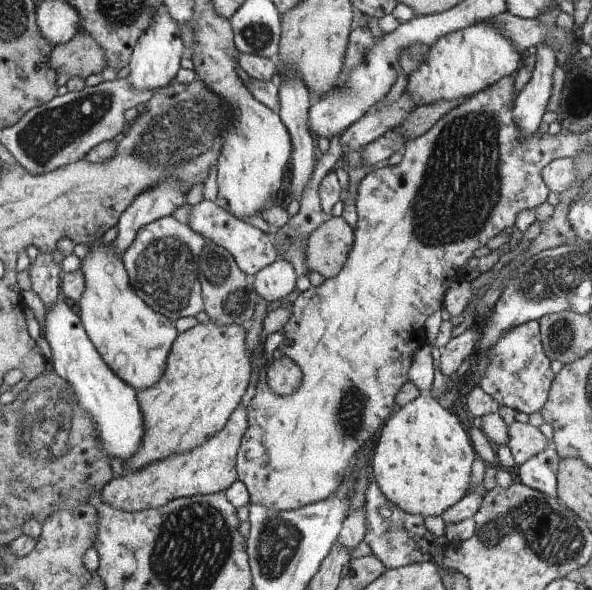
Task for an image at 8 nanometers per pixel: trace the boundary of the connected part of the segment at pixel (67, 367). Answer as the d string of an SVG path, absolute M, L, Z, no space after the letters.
M57 300L51 308L45 306L45 310L47 312L43 334L51 348L51 366L57 375L60 375L63 380L67 380L73 386L80 405L93 416L97 436L100 438L100 442L104 444L105 450L109 452L109 456L121 460L125 467L126 463L129 462L129 458L140 449L141 441L144 438L144 415L141 414L138 393L104 361L104 357L97 350L95 343L89 338L87 331L84 329L84 323L81 322L74 304Z

